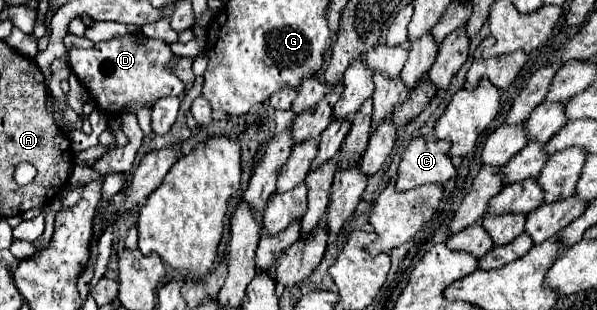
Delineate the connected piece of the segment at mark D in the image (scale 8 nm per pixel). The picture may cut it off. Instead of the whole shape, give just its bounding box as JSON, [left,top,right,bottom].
[70,33,184,113]

